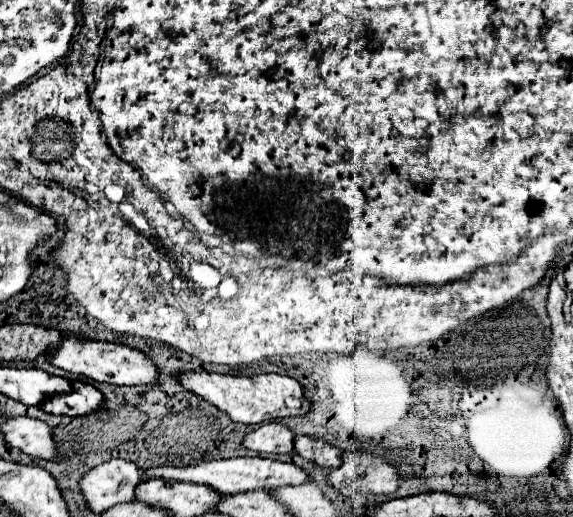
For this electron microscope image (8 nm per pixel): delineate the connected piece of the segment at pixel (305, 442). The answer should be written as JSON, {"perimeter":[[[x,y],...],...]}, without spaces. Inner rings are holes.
{"perimeter":[[[310,436],[294,438],[294,452],[304,460],[312,460],[322,468],[338,468],[340,466],[340,450]]]}

